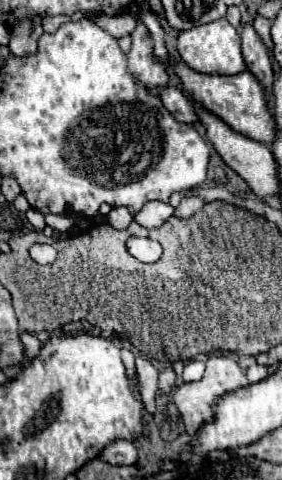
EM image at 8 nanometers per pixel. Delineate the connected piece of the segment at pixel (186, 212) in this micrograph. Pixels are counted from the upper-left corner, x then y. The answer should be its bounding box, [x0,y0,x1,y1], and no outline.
[175,197,203,217]

